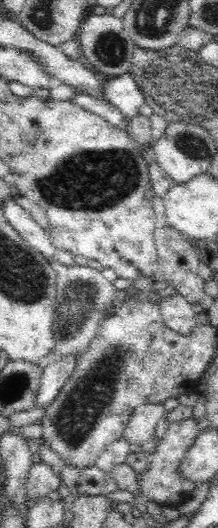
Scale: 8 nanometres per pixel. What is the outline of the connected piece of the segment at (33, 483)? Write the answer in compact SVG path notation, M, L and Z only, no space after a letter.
M36 459L29 469L27 484L25 484L25 507L27 510L42 499L47 499L49 493L56 492L59 486L59 479L53 475L50 465Z

